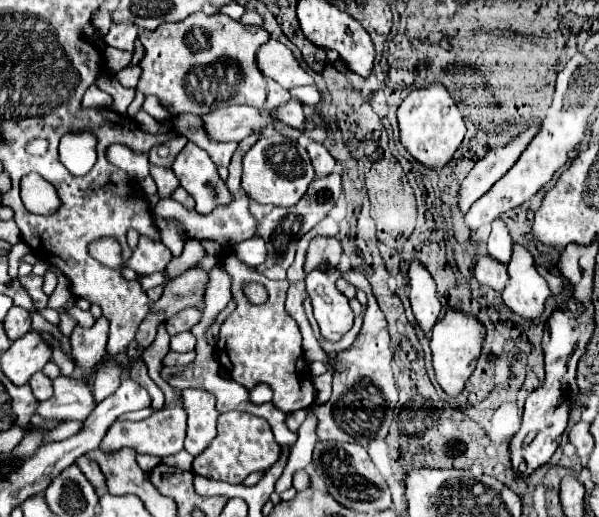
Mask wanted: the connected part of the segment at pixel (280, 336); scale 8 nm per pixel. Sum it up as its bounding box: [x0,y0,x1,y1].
[216,251,314,413]

